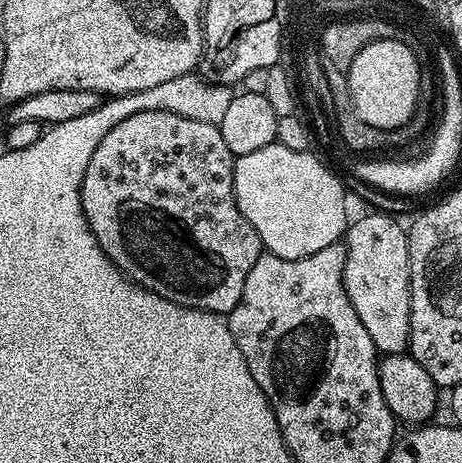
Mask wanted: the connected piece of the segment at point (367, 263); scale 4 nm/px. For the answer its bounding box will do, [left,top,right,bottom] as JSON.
[345,214,411,355]

